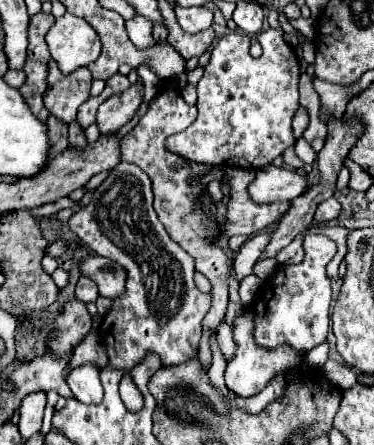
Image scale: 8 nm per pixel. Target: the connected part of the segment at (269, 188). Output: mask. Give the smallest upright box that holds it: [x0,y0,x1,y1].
[250,164,310,202]

